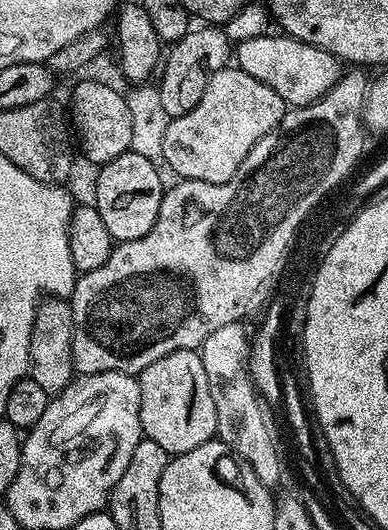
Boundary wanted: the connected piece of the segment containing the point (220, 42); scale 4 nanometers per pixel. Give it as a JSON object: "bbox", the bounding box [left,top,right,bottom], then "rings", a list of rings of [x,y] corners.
{"bbox":[158,25,230,117],"rings":[[[200,25],[197,31],[196,28],[190,29],[177,43],[171,44],[169,51],[172,52],[169,55],[167,52],[158,75],[158,86],[166,113],[169,117],[175,117],[182,113],[190,113],[190,109],[194,109],[194,105],[202,101],[208,78],[216,71],[229,66],[230,40],[219,26]]]}

